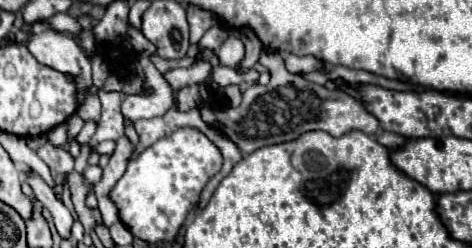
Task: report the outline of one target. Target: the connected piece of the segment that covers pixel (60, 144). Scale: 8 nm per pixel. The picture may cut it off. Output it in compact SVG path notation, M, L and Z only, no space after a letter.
M62 122L60 126L54 126L48 134L46 134L48 142L56 148L64 148L68 144L68 122Z

